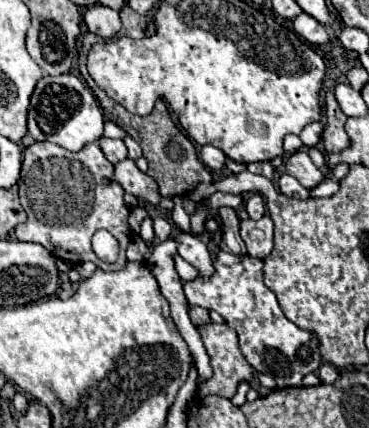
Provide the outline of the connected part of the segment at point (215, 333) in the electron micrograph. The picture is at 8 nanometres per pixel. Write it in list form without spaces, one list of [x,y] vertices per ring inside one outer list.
[[[213,322],[201,324],[201,326],[197,326],[197,330],[201,334],[203,346],[205,346],[207,354],[209,354],[211,368],[213,368],[213,376],[199,384],[197,398],[205,398],[209,394],[217,394],[217,396],[223,396],[223,398],[233,398],[233,394],[237,392],[239,382],[251,382],[251,378],[253,378],[253,368],[249,366],[249,362],[243,358],[243,354],[239,350],[237,334],[229,326],[213,324]]]

